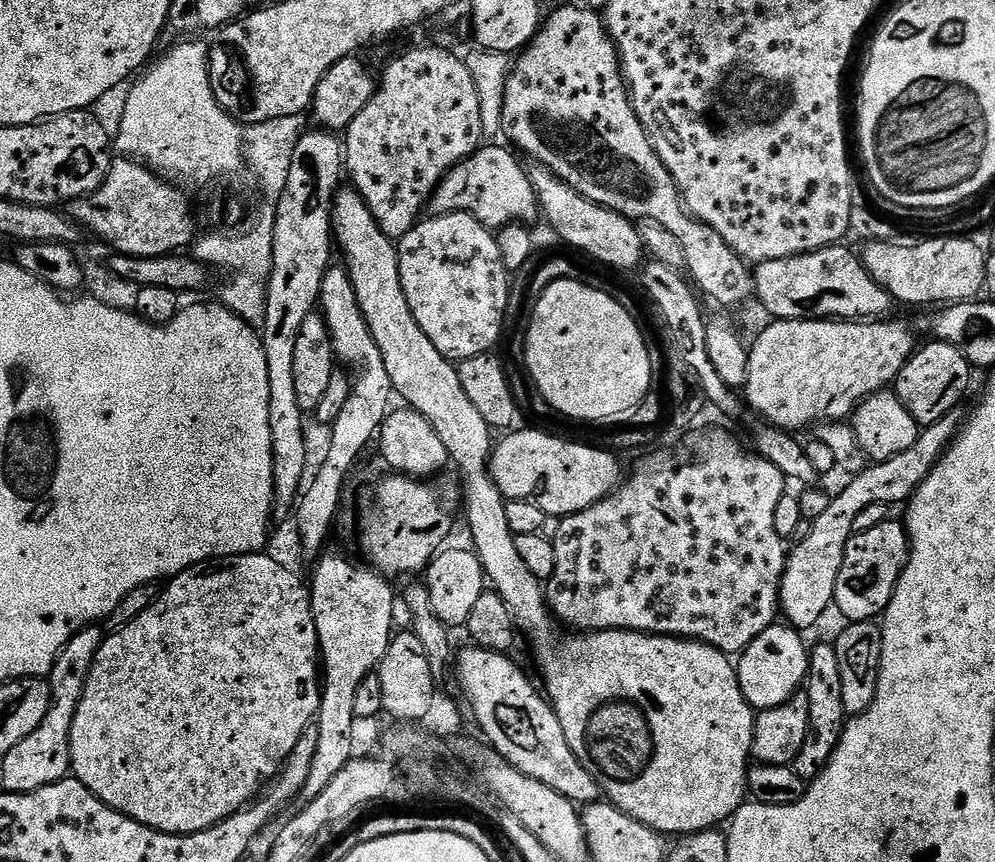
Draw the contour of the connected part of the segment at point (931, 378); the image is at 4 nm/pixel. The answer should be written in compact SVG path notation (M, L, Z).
M933 339L931 343L925 348L924 345L917 347L894 381L896 397L900 399L902 406L906 406L906 410L910 410L920 426L927 426L953 415L957 411L956 407L963 402L974 375L972 363L962 354L962 350L937 339Z

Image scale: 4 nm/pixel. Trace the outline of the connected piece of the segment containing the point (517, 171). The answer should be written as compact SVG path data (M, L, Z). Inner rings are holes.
M496 142L489 144L492 144L489 148L488 145L481 146L473 156L444 175L443 182L436 187L436 193L430 201L431 215L465 212L493 230L517 222L532 222L528 220L538 216L536 190L530 182L525 165L516 161L517 153L511 147L499 148Z

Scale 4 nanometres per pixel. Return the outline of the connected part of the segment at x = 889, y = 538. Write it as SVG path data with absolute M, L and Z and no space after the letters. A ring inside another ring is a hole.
M895 518L884 520L874 530L857 532L846 542L846 550L842 558L842 570L838 570L838 582L834 586L834 608L845 616L845 621L855 622L857 620L875 621L883 617L884 612L890 606L890 598L894 598L894 590L898 586L898 578L908 565L908 530L903 523L900 524Z

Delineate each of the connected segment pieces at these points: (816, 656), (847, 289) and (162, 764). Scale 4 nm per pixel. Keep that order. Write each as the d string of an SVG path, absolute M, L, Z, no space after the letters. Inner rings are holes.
M835 643L811 645L808 654L806 691L810 706L810 726L806 730L806 742L802 742L802 750L798 750L798 758L790 767L798 774L798 778L810 782L818 778L822 770L826 770L834 750L838 750L838 742L842 738L846 723L842 706L842 673L838 667Z
M845 246L823 248L794 258L755 265L755 299L778 320L854 320L884 318L894 308L892 295L866 270L863 259Z
M267 554L223 556L221 560L208 560L205 564L195 564L190 566L185 572L179 572L176 576L171 577L163 585L156 601L146 610L142 610L142 614L138 614L138 618L134 618L134 622L130 622L124 628L117 628L111 634L105 635L102 646L90 666L90 678L86 678L86 690L82 694L82 702L78 702L78 714L74 714L74 726L70 730L71 775L74 779L82 782L82 786L86 786L86 790L90 790L106 806L118 810L122 815L130 817L130 819L142 826L152 828L156 832L168 832L172 836L189 836L195 832L212 828L226 818L233 816L235 812L241 812L243 808L248 807L260 795L268 781L273 780L280 773L286 758L290 758L290 750L294 750L294 745L298 742L298 738L302 738L306 726L313 724L316 717L320 715L320 690L322 687L320 643L318 642L316 619L312 613L312 594L309 585L305 581L303 584L299 578L300 576L297 573L280 566Z

